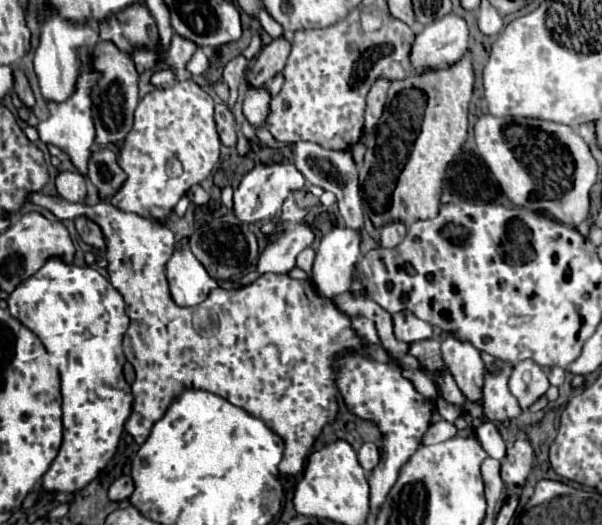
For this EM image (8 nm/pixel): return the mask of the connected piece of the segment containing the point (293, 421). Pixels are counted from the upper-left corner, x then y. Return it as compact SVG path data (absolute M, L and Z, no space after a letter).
M35 193L29 201L49 209L57 219L75 219L89 217L95 221L107 239L107 259L109 259L109 279L113 287L123 295L127 305L127 315L131 325L123 337L123 351L127 361L135 367L137 379L131 385L133 389L133 407L125 423L133 439L143 445L155 421L159 421L167 407L185 391L185 389L203 389L215 393L229 403L245 409L253 417L265 421L265 425L275 431L283 443L285 453L279 463L281 475L299 475L305 467L305 459L313 441L319 437L321 429L327 423L335 421L339 411L337 405L337 383L335 383L335 357L351 349L355 355L369 357L377 363L389 363L397 367L397 361L385 351L381 343L365 343L351 327L351 319L341 313L331 299L321 299L315 293L315 301L307 299L305 281L295 281L287 275L265 273L251 285L245 285L235 291L225 291L221 287L213 289L199 307L179 307L171 299L165 263L173 255L175 237L169 227L155 221L143 219L135 213L123 213L113 207L109 201L101 201L95 207L83 203L71 203L61 197L47 197Z

